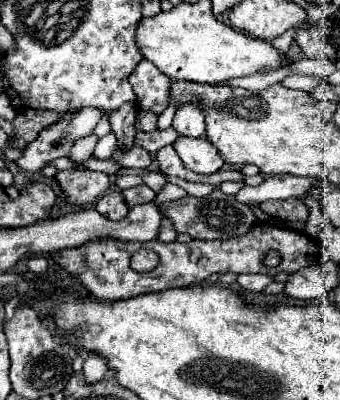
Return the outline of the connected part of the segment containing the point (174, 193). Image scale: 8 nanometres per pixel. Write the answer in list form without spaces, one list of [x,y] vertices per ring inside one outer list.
[[[165,184],[163,190],[155,196],[155,200],[157,200],[157,204],[165,204],[165,202],[171,202],[171,200],[177,200],[183,196],[187,196],[187,192],[183,188],[179,188],[175,184]]]

